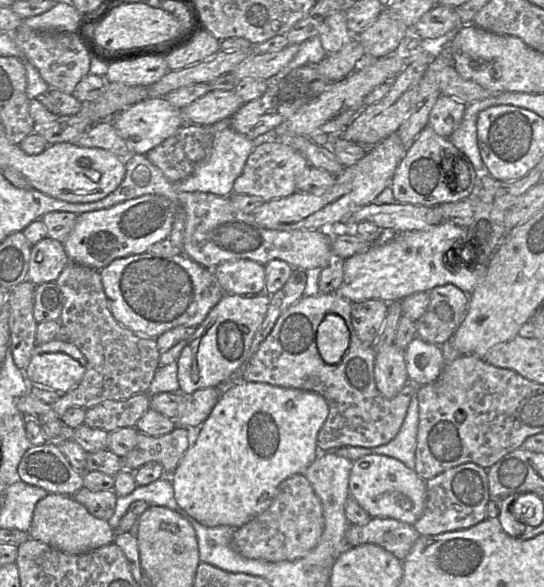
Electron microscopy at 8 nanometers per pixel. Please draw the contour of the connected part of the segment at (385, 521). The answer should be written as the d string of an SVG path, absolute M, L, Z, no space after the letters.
M371 517L364 525L350 525L346 531L347 547L375 544L403 561L420 534L414 525L390 518Z

